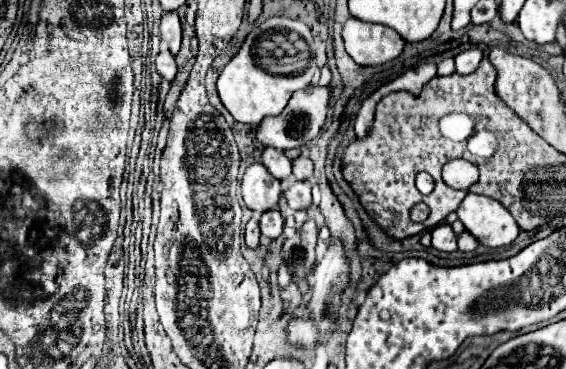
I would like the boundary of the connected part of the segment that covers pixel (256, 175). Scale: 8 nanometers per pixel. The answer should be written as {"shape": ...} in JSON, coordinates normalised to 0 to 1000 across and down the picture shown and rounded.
{"shape":[[[454,439],[433,461],[429,493],[426,493],[426,526],[429,526],[433,553],[447,575],[461,580],[489,558],[496,499],[489,493],[489,482],[475,477],[475,461],[465,444]]]}

